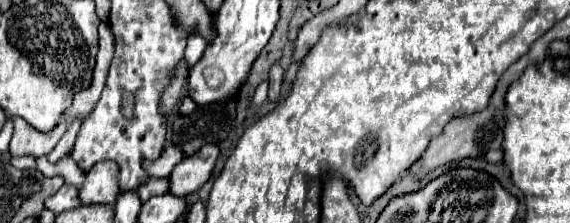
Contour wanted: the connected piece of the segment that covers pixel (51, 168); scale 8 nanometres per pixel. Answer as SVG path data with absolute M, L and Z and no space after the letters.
M65 155L61 161L57 163L51 163L46 156L39 157L37 159L37 169L43 173L45 177L63 177L63 181L67 185L73 185L73 187L81 187L83 185L83 179L85 179L85 171L81 171L77 167L77 163Z

